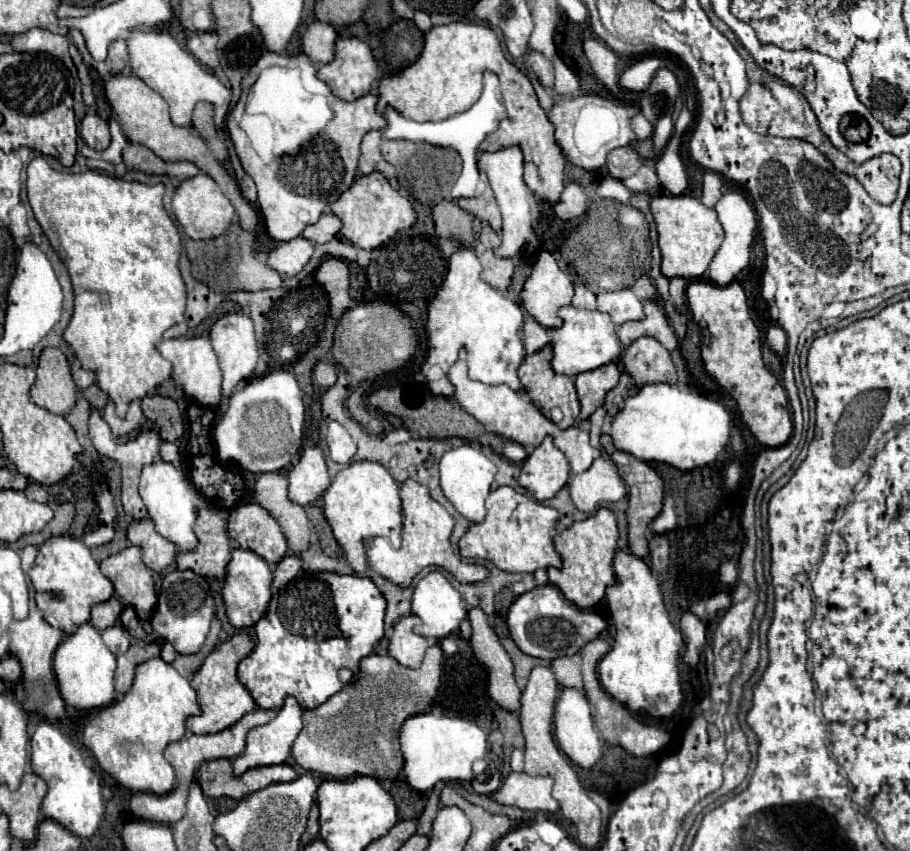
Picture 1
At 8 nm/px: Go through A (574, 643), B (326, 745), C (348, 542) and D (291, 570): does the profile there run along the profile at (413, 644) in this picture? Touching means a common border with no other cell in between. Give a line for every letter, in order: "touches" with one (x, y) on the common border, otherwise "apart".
A: apart
B: touches (406, 665)
C: apart
D: apart

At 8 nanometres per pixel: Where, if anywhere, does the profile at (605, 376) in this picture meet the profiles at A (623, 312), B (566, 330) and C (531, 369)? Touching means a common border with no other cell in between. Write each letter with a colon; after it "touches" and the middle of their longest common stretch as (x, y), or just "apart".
A: apart
B: touches (596, 367)
C: touches (578, 399)

